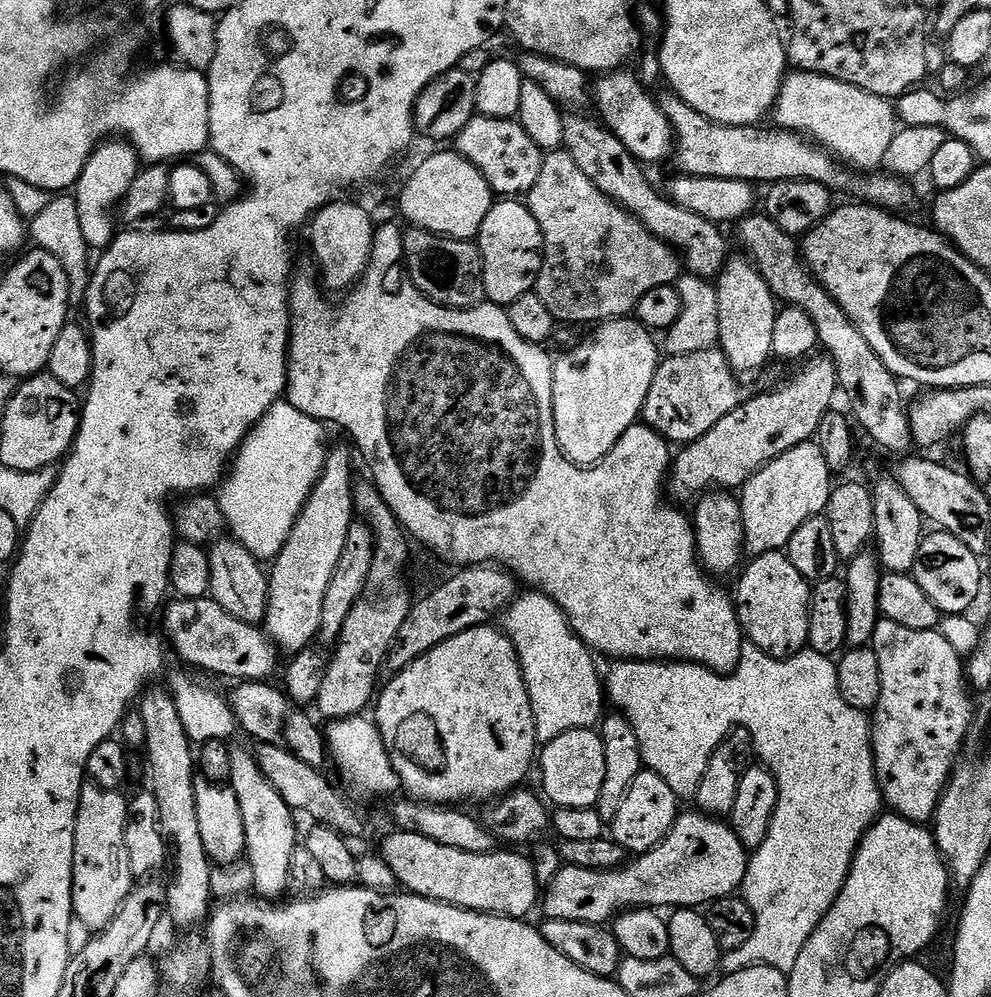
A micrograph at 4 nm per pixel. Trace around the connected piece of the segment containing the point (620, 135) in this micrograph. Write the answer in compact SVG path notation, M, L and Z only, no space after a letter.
M628 71L605 72L597 79L600 81L595 81L594 106L596 102L604 127L615 134L626 150L630 150L632 157L645 166L651 166L673 155L674 133L666 114L660 109L657 97L652 97L644 89L643 82Z

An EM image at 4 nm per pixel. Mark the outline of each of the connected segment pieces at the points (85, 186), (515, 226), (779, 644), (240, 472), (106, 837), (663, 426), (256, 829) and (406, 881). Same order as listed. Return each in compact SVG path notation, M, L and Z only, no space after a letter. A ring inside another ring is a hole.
M127 142L101 143L100 147L92 153L92 157L86 162L86 166L80 175L80 181L76 183L74 197L78 206L78 214L81 216L83 237L86 238L89 249L96 250L97 248L97 250L103 250L111 246L113 238L118 234L118 227L116 228L115 222L112 221L112 214L114 218L118 205L130 190L131 183L134 182L141 168L142 164L136 155L135 148Z
M516 198L497 199L492 205L490 214L486 214L482 222L478 243L484 263L484 295L491 303L507 306L522 298L522 294L535 289L536 279L544 265L544 239L542 230L527 203Z
M767 552L749 559L739 576L736 592L734 588L734 603L747 643L758 646L776 660L786 660L805 651L808 648L812 590L810 581L798 574L787 554Z
M277 402L256 423L256 427L248 433L248 437L235 453L230 471L223 481L224 489L218 492L220 516L232 527L231 535L242 547L248 548L257 561L272 562L279 556L282 546L290 538L298 514L304 508L312 489L316 487L326 459L324 428L321 421L302 414L293 404Z
M86 786L80 792L80 805L76 815L74 838L74 866L72 867L72 910L91 930L101 930L118 914L134 885L132 852L126 850L126 826L128 825L128 800L120 797L119 791Z
M719 347L672 354L669 360L668 357L661 359L656 367L654 382L644 403L643 423L673 445L693 444L702 438L702 434L718 426L730 410L744 403L746 393L740 380L741 377L732 371Z
M237 759L232 765L232 774L230 779L230 787L232 793L238 798L238 806L242 810L242 818L244 819L244 829L246 830L246 862L253 868L254 872L254 889L261 897L276 898L272 896L280 896L285 891L289 891L290 885L290 858L294 854L294 850L298 847L298 836L296 840L296 820L294 812L283 801L282 795L278 794L278 790L274 788L263 776L260 765L255 759L249 760Z
M392 830L380 844L384 864L396 875L401 889L413 896L425 896L440 904L453 904L469 912L487 912L515 917L516 912L516 856L512 852L466 854L450 846L442 846L422 834Z

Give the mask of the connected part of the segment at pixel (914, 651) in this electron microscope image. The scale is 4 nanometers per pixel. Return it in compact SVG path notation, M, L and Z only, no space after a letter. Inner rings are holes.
M883 618L870 646L876 651L878 670L882 670L882 694L870 720L880 795L895 815L931 821L972 728L974 700L972 704L965 661L940 631L906 630Z

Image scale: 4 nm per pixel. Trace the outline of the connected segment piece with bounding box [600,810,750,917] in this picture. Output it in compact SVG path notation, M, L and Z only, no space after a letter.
M691 810L685 814L677 815L674 826L666 834L666 838L658 846L654 846L649 852L637 855L635 858L629 859L627 863L619 868L609 868L607 870L600 870L600 880L616 880L616 904L608 904L608 913L612 917L615 917L621 912L626 912L630 908L651 908L653 910L676 910L679 908L690 908L693 910L699 909L701 906L707 906L712 903L713 900L723 900L725 898L731 897L732 892L741 887L744 883L744 875L748 869L748 861L750 859L749 849L742 846L742 842L734 834L731 823L725 822L720 818L713 818L704 815L703 812L699 810Z

